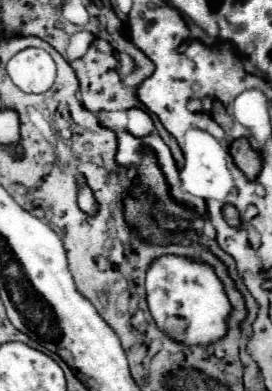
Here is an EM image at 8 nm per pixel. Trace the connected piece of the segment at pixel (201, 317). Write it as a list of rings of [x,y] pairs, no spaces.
[[[176,254],[154,258],[146,272],[146,294],[158,330],[172,340],[186,346],[206,346],[226,336],[232,304],[212,266]]]

